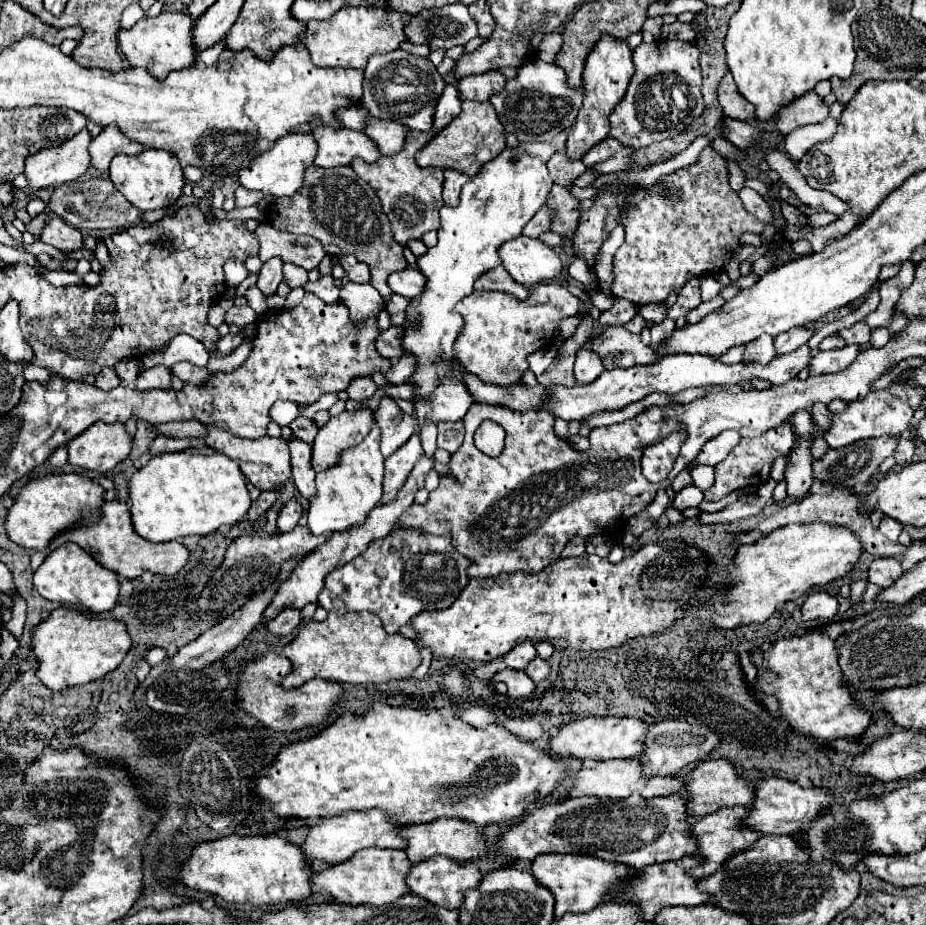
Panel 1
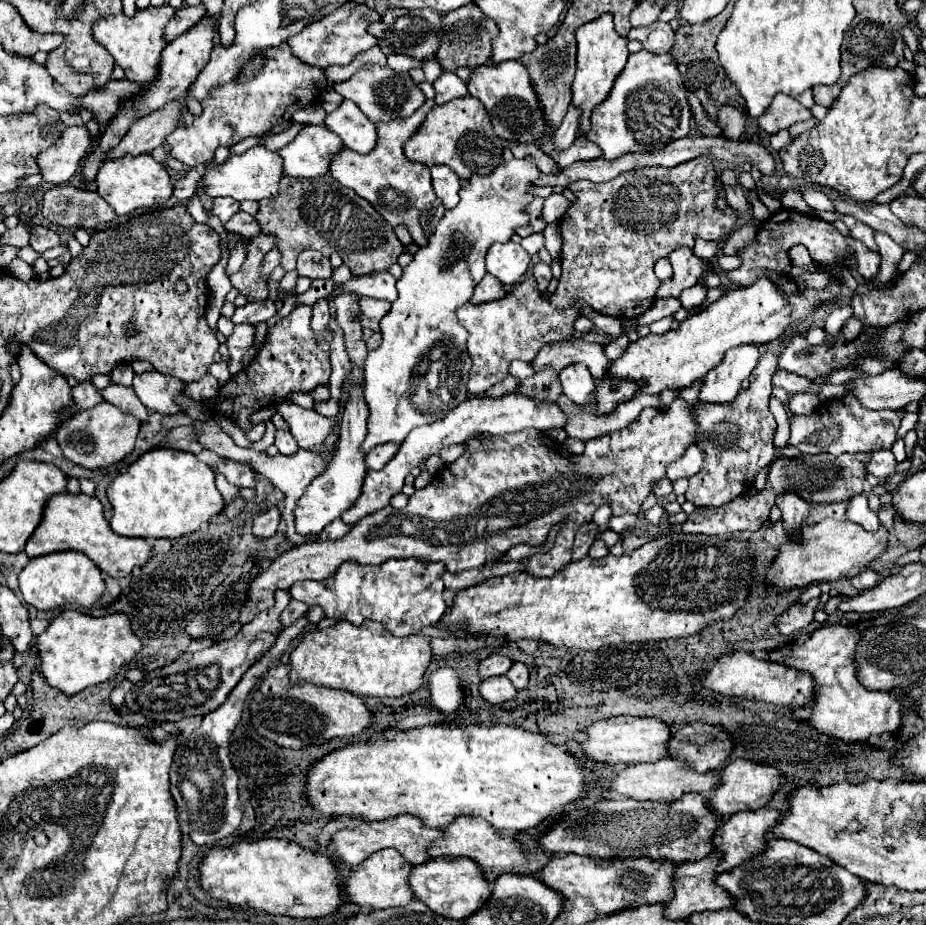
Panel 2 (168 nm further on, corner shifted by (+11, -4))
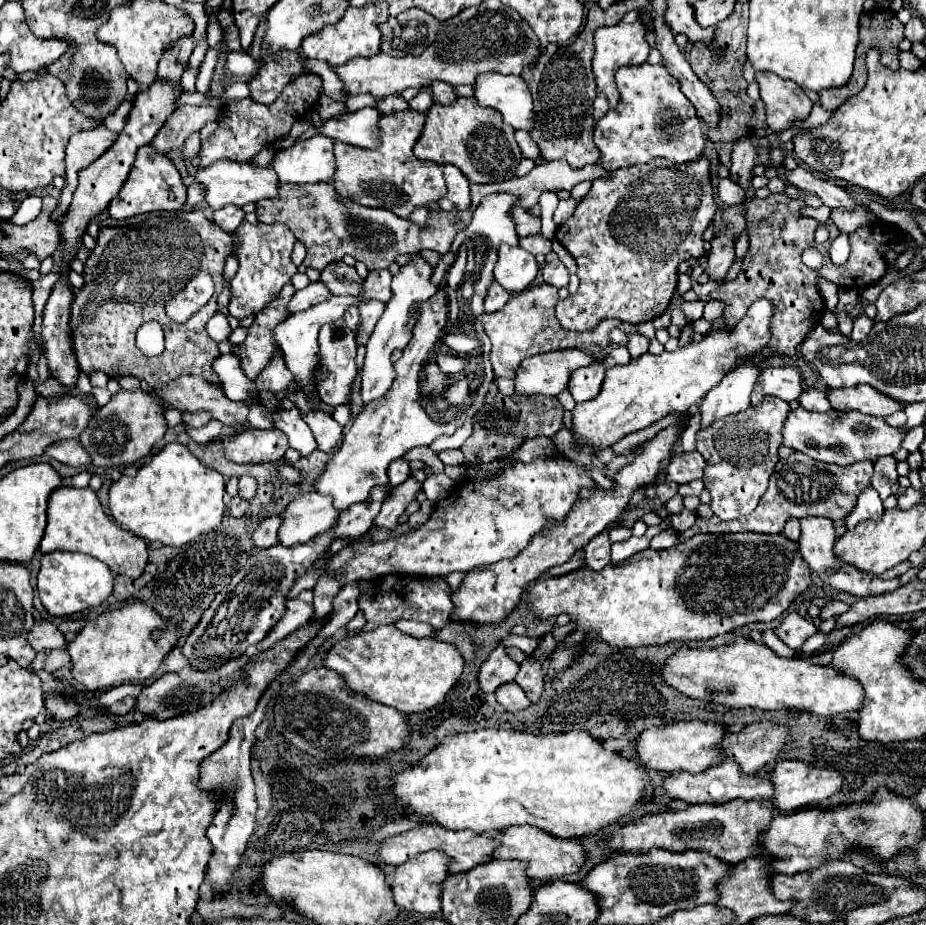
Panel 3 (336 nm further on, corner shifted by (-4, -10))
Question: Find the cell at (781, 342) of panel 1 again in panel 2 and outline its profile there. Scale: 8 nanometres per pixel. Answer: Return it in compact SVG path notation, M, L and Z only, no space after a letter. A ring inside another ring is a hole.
M764 351L760 363L750 375L750 387L740 391L740 395L726 405L714 403L698 403L694 409L696 423L700 425L696 435L696 445L704 451L704 465L690 479L690 487L686 491L686 499L696 507L718 507L746 493L756 473L770 465L776 457L772 439L776 433L774 415L768 409L768 399L772 393L772 375L776 373L778 357L770 351Z

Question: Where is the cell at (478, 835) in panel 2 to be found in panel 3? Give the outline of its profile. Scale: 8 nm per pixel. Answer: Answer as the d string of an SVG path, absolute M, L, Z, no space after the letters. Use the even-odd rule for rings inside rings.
M523 825L523 827L511 827L505 829L503 835L497 837L499 849L495 849L497 859L519 859L527 863L527 875L531 879L561 879L571 873L579 873L581 867L587 861L587 853L579 839L561 839L555 835L549 835L537 827Z

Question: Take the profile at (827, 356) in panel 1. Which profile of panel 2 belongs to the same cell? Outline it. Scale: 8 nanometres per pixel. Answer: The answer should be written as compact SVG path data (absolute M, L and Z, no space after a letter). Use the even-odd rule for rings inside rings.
M780 369L774 373L772 383L784 387L790 395L804 393L804 391L810 391L812 389L812 381L810 379L806 379L802 375L792 375L792 373L786 373L786 371L780 371Z

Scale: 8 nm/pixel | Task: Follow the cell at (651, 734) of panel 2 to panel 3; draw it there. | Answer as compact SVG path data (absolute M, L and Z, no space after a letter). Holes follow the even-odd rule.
M679 721L667 727L651 727L637 737L637 755L645 767L655 771L699 773L723 761L725 755L721 751L719 741L723 741L725 733L727 733L725 725L703 721Z

